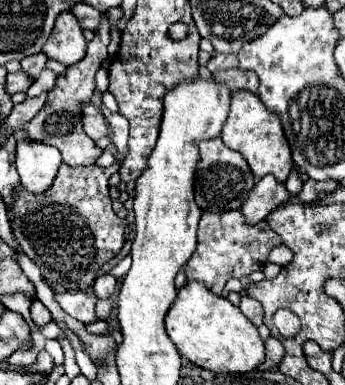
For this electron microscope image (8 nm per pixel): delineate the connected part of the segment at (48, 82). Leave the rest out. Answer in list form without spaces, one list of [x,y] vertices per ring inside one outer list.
[[[44,69],[44,73],[40,73],[40,77],[30,85],[30,89],[26,91],[26,95],[28,97],[36,97],[36,95],[40,95],[44,91],[52,91],[52,87],[56,85],[56,79],[58,79],[58,75],[54,71]]]

